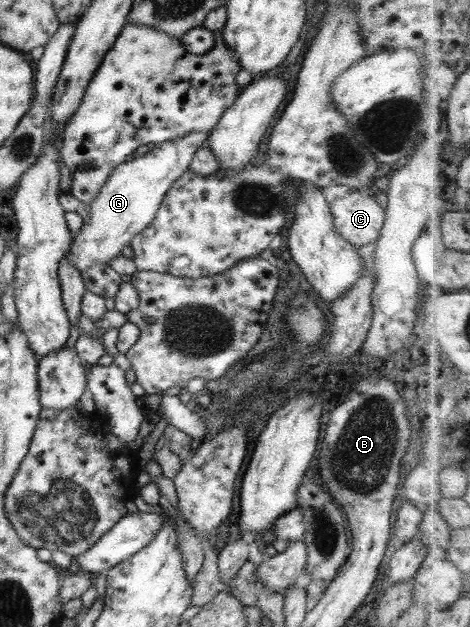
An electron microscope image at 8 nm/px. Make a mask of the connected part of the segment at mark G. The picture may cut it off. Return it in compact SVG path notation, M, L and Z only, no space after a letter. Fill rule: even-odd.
M191 132L163 141L142 157L113 168L99 193L87 205L89 220L83 222L81 230L71 237L71 245L64 256L67 262L75 266L79 273L91 264L109 265L109 260L121 254L121 250L129 246L131 238L153 220L167 189L188 171L195 151L205 147L203 141L207 136L203 132Z

